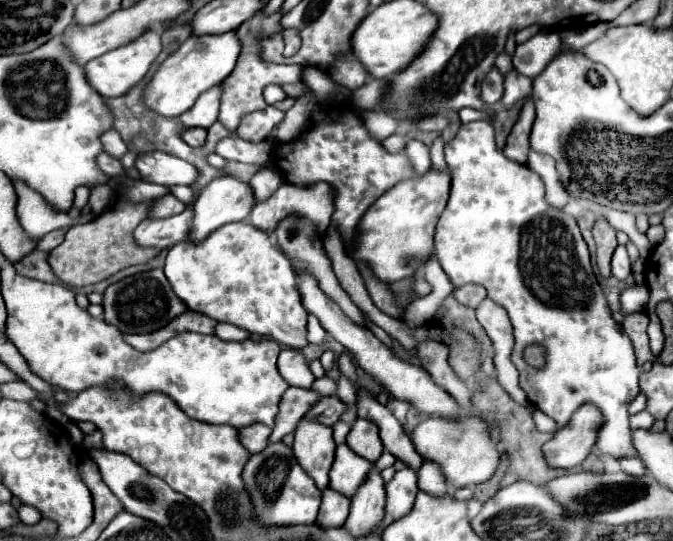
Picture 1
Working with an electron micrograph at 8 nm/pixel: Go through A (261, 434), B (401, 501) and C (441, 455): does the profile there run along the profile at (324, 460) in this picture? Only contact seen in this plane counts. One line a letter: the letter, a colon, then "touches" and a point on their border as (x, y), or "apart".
A: apart
B: apart
C: apart

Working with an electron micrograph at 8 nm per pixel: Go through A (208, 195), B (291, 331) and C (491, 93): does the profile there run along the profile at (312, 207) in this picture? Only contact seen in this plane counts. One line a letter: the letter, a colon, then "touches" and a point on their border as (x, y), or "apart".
A: touches (251, 210)
B: touches (258, 227)
C: apart

